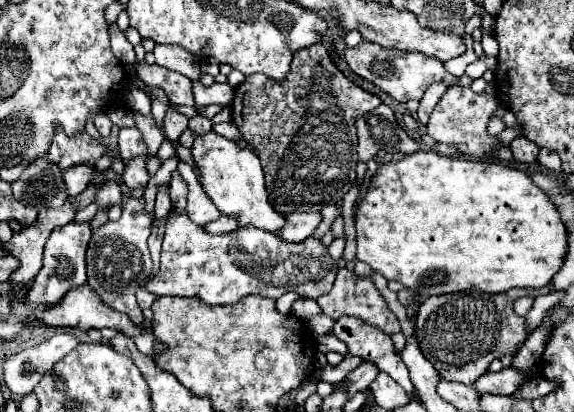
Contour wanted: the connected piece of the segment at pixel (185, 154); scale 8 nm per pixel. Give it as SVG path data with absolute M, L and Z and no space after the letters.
M164 136L164 139L165 139L165 140L169 140L169 141L170 141L170 142L171 142L174 146L175 146L176 151L177 151L177 155L178 155L179 159L180 159L180 160L182 160L182 161L184 161L184 162L186 162L186 163L188 163L189 165L191 165L191 166L193 167L193 169L195 170L195 173L196 173L197 177L199 178L199 172L197 172L197 168L195 168L195 162L193 162L193 157L191 156L191 151L190 151L188 148L186 148L186 147L182 146L182 145L181 145L178 141L171 141L171 140L170 140L170 139L168 139L166 136Z

